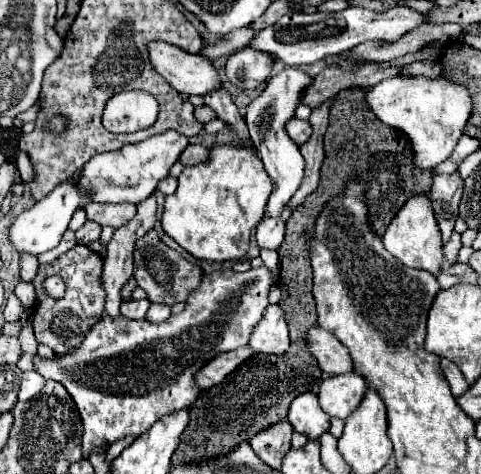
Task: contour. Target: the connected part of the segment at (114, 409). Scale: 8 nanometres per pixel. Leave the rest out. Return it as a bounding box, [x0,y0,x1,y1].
[34,266,272,458]

